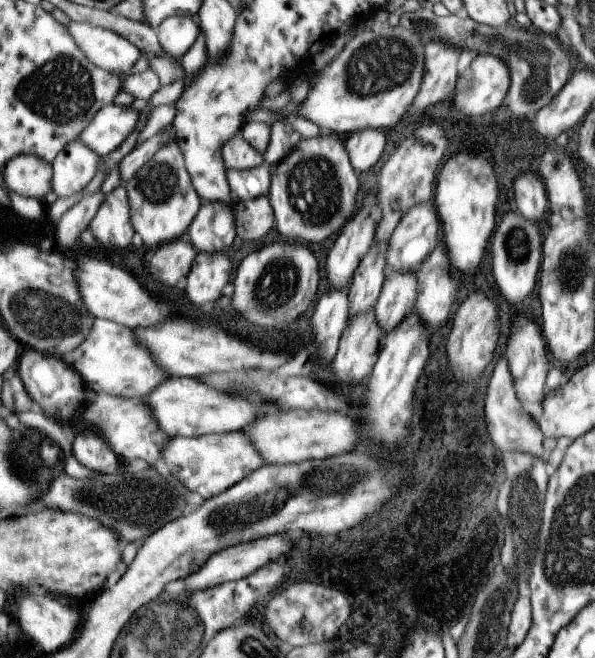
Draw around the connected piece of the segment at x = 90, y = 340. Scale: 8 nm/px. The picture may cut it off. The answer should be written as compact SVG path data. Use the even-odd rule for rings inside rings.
M93 319L85 340L68 354L66 361L81 377L85 390L114 397L143 399L154 387L169 378L153 360L151 353L138 343L129 327L107 319Z

